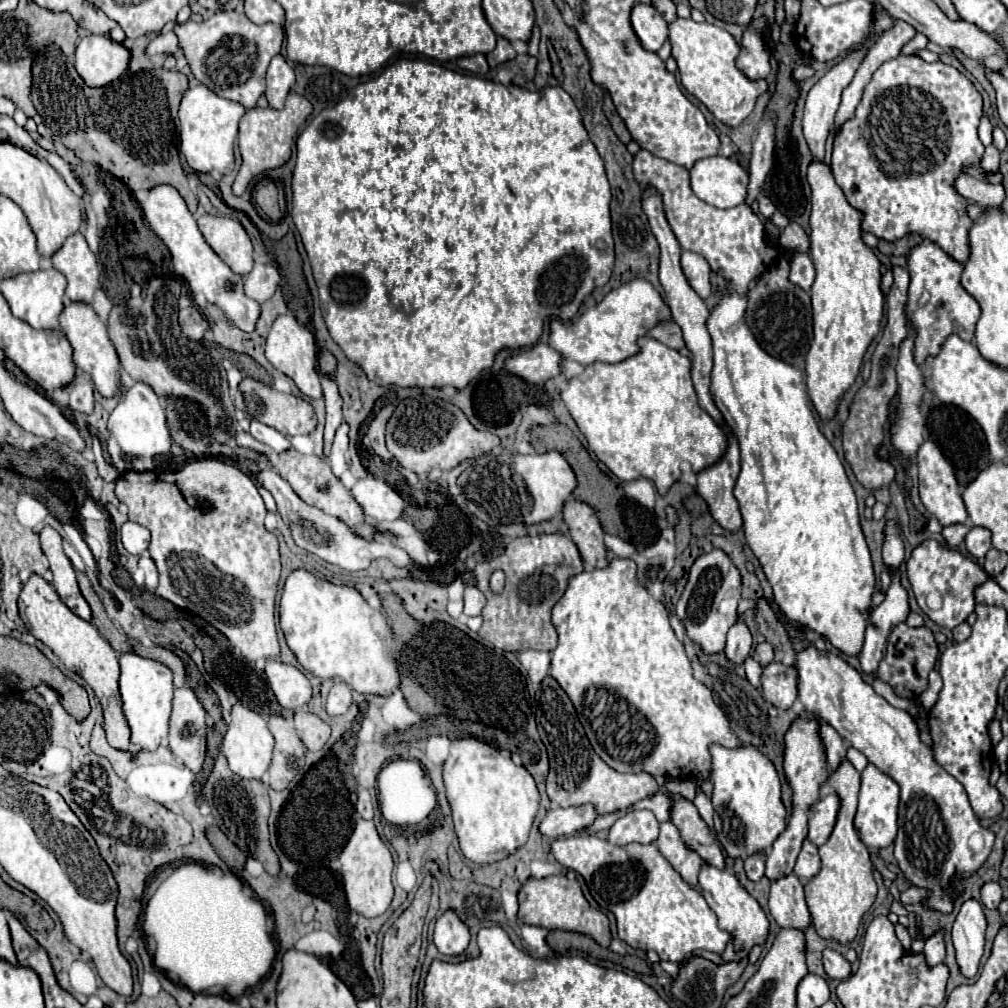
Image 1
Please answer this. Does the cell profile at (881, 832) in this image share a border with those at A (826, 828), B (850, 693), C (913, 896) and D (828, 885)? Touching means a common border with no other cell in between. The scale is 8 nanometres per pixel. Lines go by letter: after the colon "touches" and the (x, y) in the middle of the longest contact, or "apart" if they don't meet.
A: apart
B: touches (899, 795)
C: apart
D: touches (856, 813)

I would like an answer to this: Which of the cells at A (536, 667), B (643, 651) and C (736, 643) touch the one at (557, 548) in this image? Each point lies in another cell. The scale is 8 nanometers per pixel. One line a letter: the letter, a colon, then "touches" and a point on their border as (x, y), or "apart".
A: touches (534, 649)
B: touches (556, 603)
C: apart

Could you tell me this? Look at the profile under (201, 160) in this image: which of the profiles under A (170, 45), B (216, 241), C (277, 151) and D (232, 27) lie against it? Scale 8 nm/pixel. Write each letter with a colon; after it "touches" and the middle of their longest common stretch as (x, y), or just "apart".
A: apart
B: apart
C: touches (237, 128)
D: touches (222, 96)

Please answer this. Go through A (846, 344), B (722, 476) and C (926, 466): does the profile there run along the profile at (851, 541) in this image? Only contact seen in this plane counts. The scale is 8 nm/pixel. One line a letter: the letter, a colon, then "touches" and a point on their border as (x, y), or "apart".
A: touches (807, 390)
B: touches (736, 481)
C: apart

